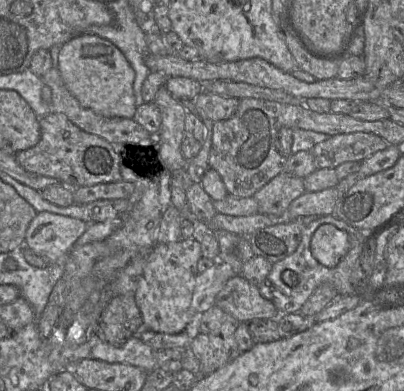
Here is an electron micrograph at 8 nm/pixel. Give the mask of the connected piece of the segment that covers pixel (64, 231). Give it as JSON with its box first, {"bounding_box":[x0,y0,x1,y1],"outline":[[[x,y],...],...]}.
{"bounding_box":[24,211,87,270],"outline":[[[46,211],[38,212],[26,230],[24,246],[30,247],[35,253],[44,258],[48,265],[64,265],[65,270],[67,255],[86,229],[87,223],[80,219]]]}

